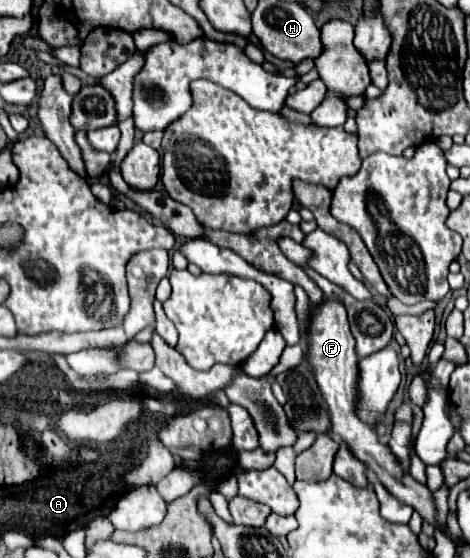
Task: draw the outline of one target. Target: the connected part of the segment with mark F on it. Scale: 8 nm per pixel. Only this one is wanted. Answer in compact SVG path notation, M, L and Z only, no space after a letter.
M328 300L312 310L312 320L310 320L310 330L308 330L308 360L314 368L316 382L324 394L326 406L330 410L330 420L332 420L332 432L342 436L342 440L350 446L354 456L364 462L370 470L378 474L378 480L394 494L398 500L410 504L414 510L420 512L420 516L428 522L434 524L434 502L432 494L426 486L418 484L408 472L404 472L390 452L386 444L378 442L376 430L372 430L368 424L360 422L354 414L354 400L356 400L356 380L358 380L358 356L354 352L354 338L348 326L346 318L346 308L336 302Z

